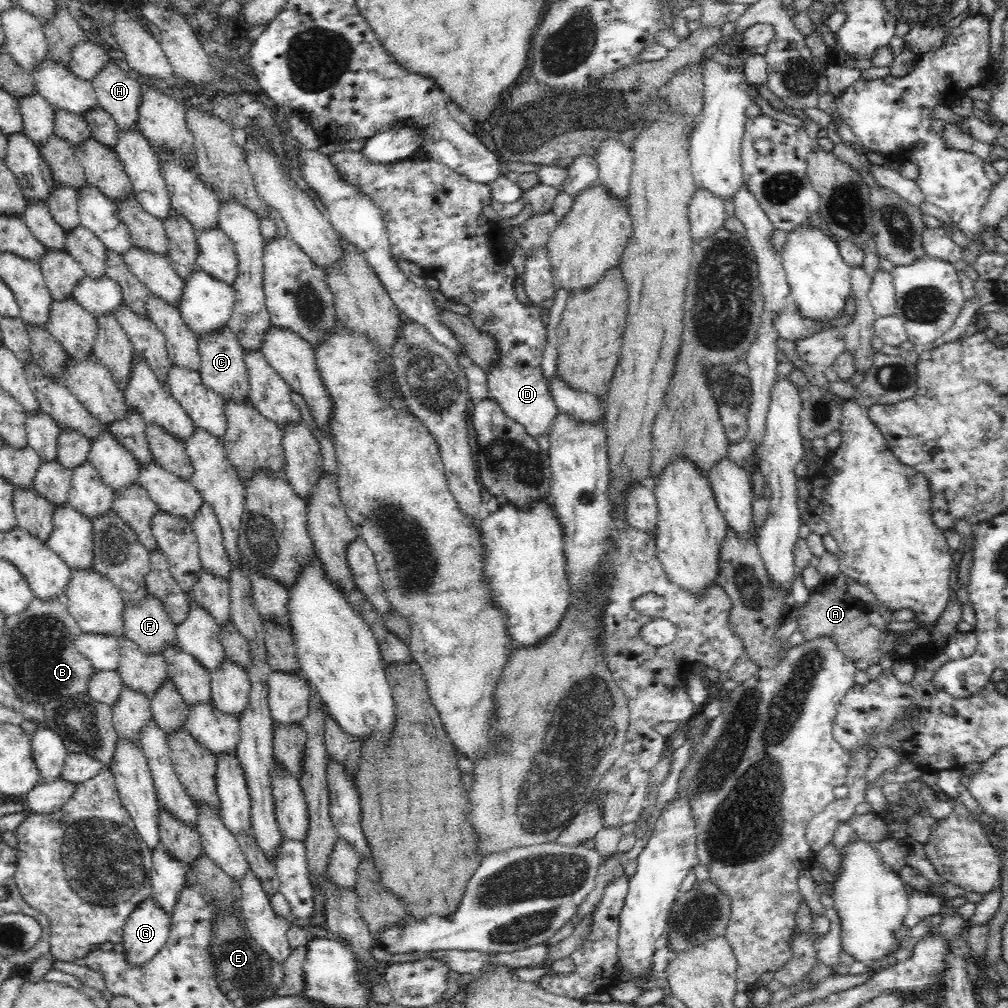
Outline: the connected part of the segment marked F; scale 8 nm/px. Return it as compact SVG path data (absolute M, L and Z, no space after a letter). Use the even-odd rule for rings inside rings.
M148 595L142 602L125 604L125 635L144 650L145 654L162 654L166 645L179 647L176 625L164 610L162 602L154 596Z

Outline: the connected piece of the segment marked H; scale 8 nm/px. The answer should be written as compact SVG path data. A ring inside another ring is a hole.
M110 60L91 84L100 107L114 118L118 128L136 129L138 108L142 102L140 79Z

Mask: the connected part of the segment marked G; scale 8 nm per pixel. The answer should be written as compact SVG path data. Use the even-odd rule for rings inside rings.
M150 896L127 918L123 928L124 956L133 967L143 967L166 944L171 916Z

